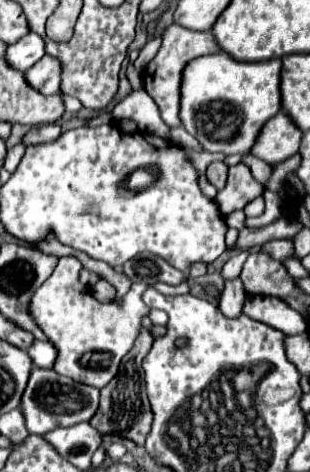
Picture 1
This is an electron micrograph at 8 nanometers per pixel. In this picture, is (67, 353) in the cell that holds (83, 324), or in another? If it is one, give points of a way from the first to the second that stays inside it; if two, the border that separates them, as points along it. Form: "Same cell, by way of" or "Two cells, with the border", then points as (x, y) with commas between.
Same cell, by way of (66, 337)

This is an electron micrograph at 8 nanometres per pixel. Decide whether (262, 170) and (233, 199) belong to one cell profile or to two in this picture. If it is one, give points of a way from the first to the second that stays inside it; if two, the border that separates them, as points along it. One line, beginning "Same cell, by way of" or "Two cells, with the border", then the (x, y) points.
Two cells, with the border (243, 163), (247, 164), (250, 167), (252, 176), (263, 186), (264, 189)

